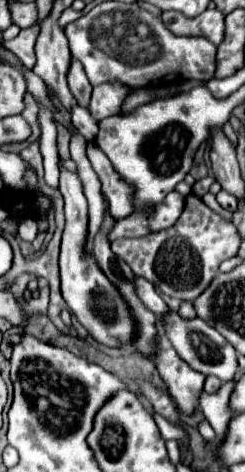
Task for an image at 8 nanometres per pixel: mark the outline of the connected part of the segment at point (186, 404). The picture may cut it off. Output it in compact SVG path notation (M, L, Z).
M160 321L156 323L156 327L158 327L156 369L168 389L168 395L176 401L178 411L192 417L198 407L198 399L204 389L206 377L202 373L196 373L194 369L190 369L188 363L178 357L174 347L168 343Z

